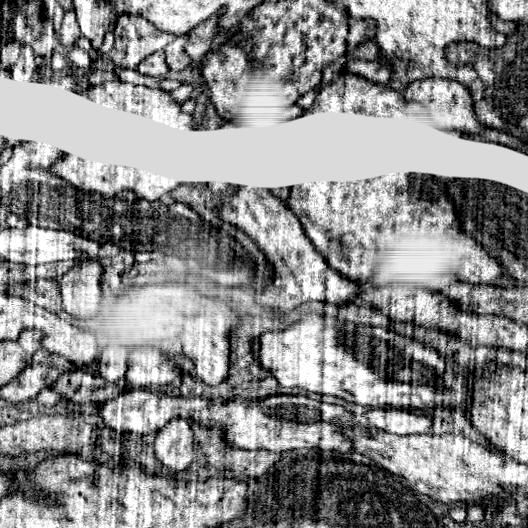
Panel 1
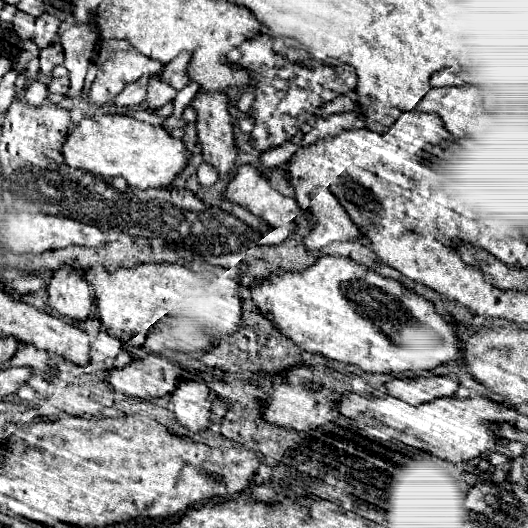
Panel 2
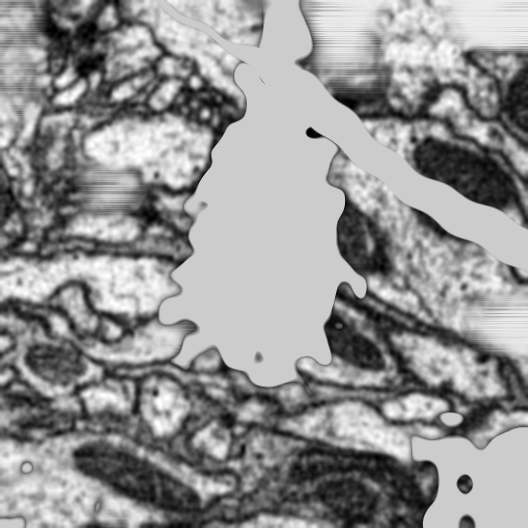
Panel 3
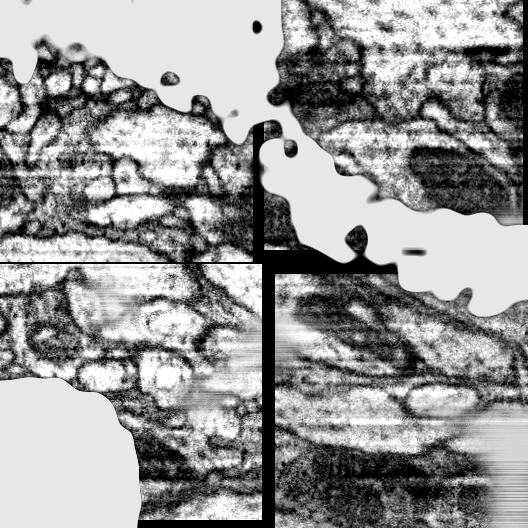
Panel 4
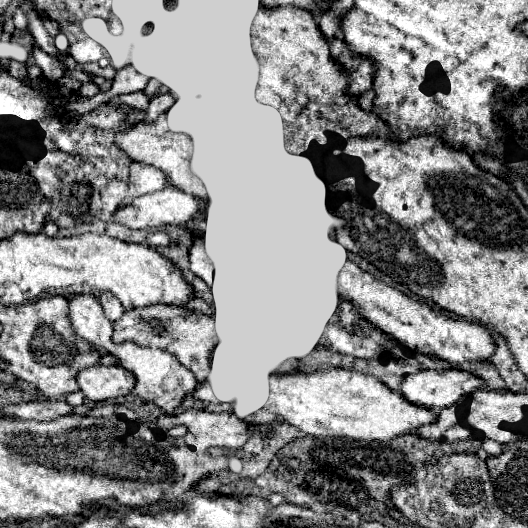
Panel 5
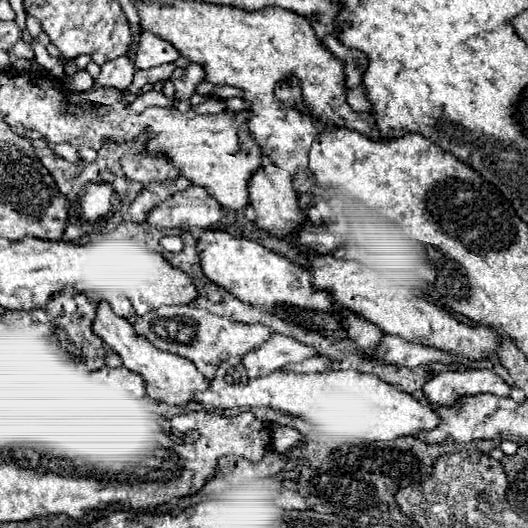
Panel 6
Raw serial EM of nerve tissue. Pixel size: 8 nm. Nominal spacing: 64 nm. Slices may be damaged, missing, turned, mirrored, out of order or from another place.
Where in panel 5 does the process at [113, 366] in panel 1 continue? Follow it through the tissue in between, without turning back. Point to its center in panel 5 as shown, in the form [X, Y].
[113, 309]

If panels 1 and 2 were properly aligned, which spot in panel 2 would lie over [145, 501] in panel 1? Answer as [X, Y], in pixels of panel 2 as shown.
[163, 466]

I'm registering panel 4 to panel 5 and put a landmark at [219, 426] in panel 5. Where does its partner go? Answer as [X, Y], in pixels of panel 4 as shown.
[217, 418]

